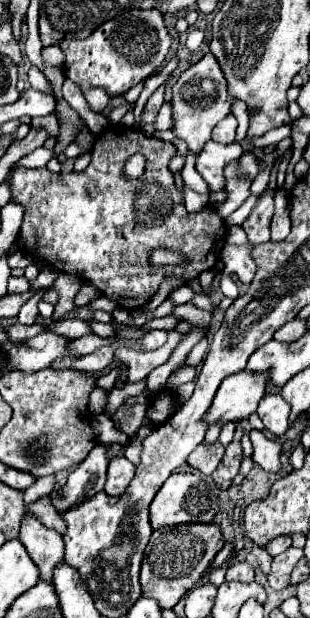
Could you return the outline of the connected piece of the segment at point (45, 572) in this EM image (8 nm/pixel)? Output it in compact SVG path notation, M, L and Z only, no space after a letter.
M25 513L17 539L23 543L29 557L39 567L39 577L43 581L51 581L53 567L63 559L63 537L57 531L45 527L41 521L37 521L35 515Z

